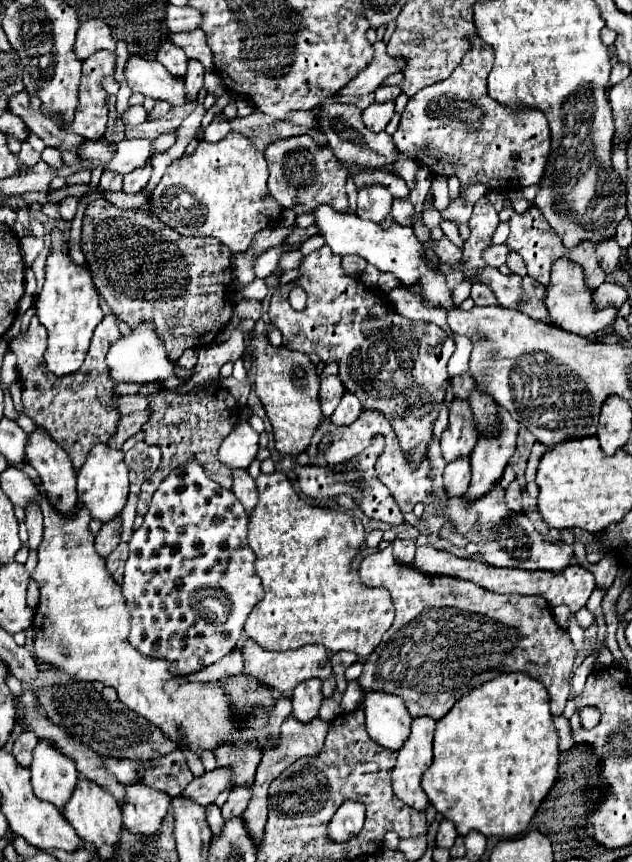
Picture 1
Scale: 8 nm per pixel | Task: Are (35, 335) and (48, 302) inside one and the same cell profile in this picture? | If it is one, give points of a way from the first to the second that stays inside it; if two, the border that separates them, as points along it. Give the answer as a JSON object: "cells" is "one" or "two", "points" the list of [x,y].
{"cells":"two","points":[[36,315],[48,333],[48,347],[43,361],[47,371],[57,377],[68,377],[81,368],[82,362],[87,356],[94,330],[105,315]]}

